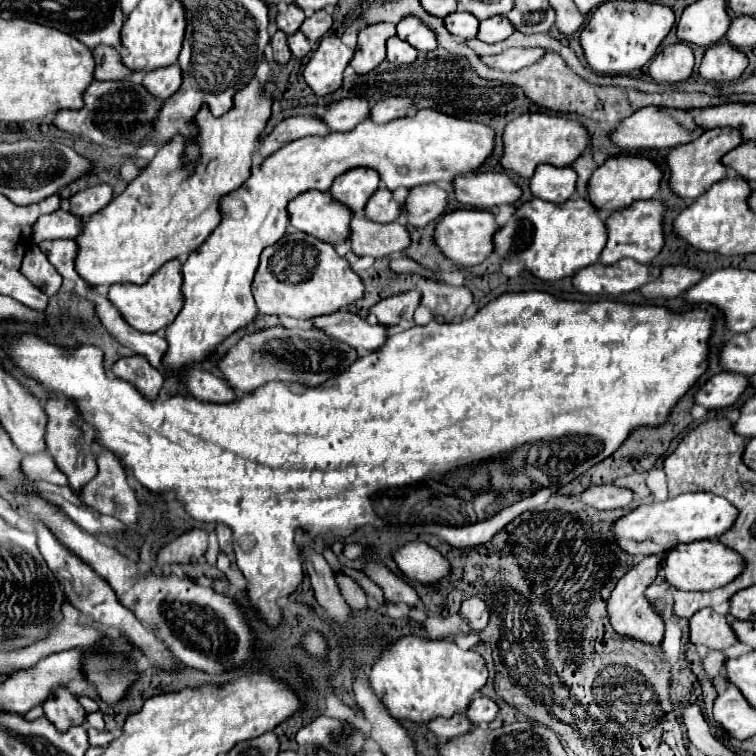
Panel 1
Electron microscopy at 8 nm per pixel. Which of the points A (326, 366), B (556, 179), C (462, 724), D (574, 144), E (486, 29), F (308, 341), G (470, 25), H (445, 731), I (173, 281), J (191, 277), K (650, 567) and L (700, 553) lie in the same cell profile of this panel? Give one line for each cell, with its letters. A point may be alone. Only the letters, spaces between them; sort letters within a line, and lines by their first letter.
A F
B
C H
D
E
G
I
J
K
L

